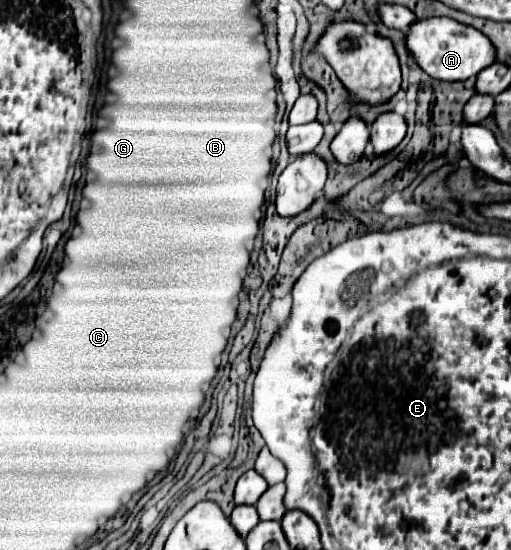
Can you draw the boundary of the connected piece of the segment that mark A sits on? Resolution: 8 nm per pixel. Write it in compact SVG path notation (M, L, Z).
M430 17L416 21L404 33L404 43L414 61L434 79L466 81L494 63L494 47L488 37L470 25L462 25L450 17Z

